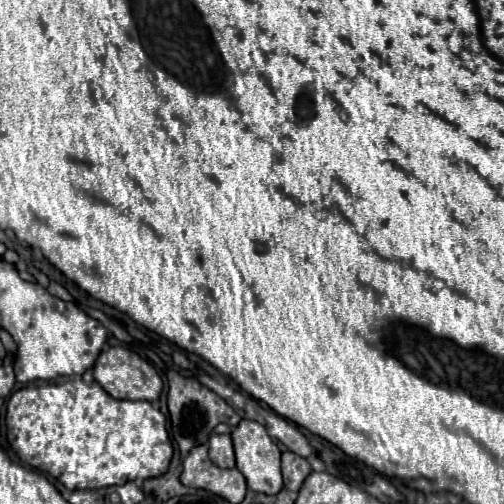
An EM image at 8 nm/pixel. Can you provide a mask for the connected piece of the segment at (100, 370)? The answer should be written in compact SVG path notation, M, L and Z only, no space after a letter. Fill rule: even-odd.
M114 346L110 350L104 350L96 364L94 364L94 378L98 384L102 384L102 388L112 396L112 398L118 398L118 400L148 400L148 402L154 402L158 400L160 392L162 392L162 378L160 374L154 370L152 364L148 364L146 360L142 362L142 358L124 348L124 346ZM142 364L144 364L144 374L142 374Z

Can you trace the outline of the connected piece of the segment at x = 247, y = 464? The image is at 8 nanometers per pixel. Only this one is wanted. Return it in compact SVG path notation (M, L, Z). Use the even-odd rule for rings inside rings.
M242 420L232 430L232 442L234 442L234 454L236 454L236 468L244 474L246 484L254 492L264 494L276 494L282 488L282 474L280 474L280 450L268 436L266 428L254 420Z

